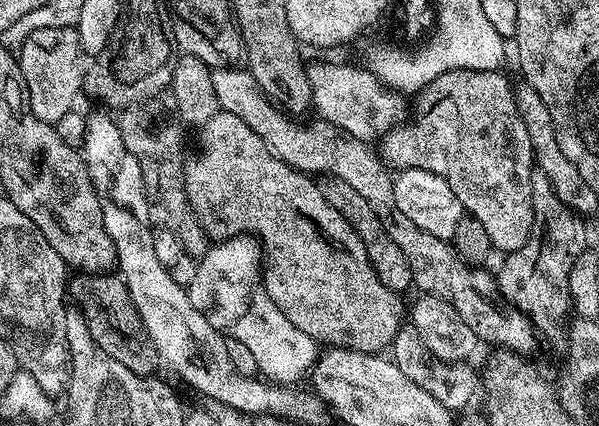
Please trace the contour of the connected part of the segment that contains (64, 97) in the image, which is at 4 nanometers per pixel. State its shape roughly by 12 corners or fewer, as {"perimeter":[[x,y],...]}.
{"perimeter":[[75,27],[20,44],[30,111],[55,126],[86,85]]}

